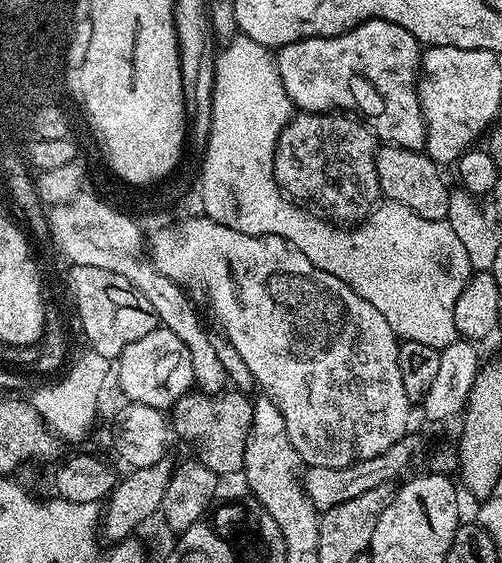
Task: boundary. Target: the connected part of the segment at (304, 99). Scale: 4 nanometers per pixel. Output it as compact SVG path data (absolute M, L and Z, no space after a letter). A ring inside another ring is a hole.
M366 20L364 24L358 24L356 28L351 28L347 32L341 33L339 36L310 36L304 40L289 42L278 49L273 57L275 59L275 65L277 66L277 74L281 74L281 86L285 88L285 94L289 94L291 103L296 109L305 112L337 111L344 114L358 114L368 121L376 120L379 124L383 124L387 120L387 132L391 135L390 139L398 148L408 148L409 150L417 152L424 147L427 127L423 121L423 111L421 110L419 90L417 87L419 73L421 71L421 45L417 38L413 38L413 34L409 34L409 30L405 30L405 26L397 26L397 22L389 22L388 20Z

